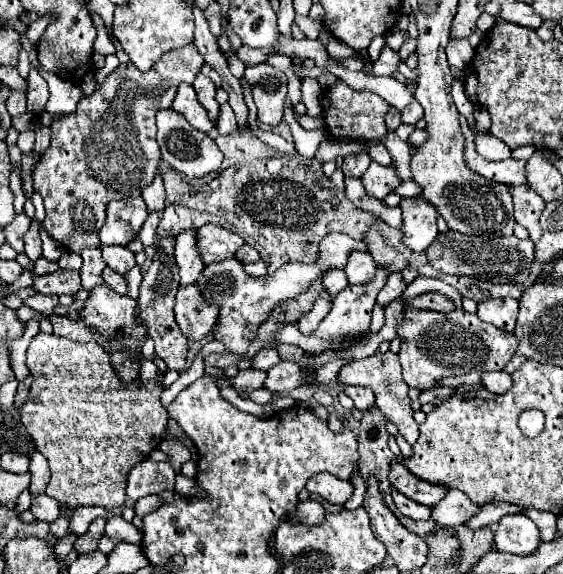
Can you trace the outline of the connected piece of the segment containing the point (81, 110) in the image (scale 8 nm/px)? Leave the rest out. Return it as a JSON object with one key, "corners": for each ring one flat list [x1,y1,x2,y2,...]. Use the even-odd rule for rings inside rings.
{"corners":[[194,41,180,49,172,49,164,53,148,73,142,73,132,65,120,65,106,77,104,85,100,85,98,91,94,91,92,95,84,97,78,103,74,115,52,121,50,125,52,139,34,169,32,183,34,183,34,191,38,191,44,197,44,205,46,205,46,217,42,221,42,229,52,239,56,239,64,249,72,253,80,253,86,247,90,249,100,247,98,233,106,221,108,203,114,199,140,197,144,187,152,183,162,163,160,147,156,143,156,119,154,119,156,111,168,109,176,95,178,83,194,83,202,65,204,65,204,57,200,55]]}

